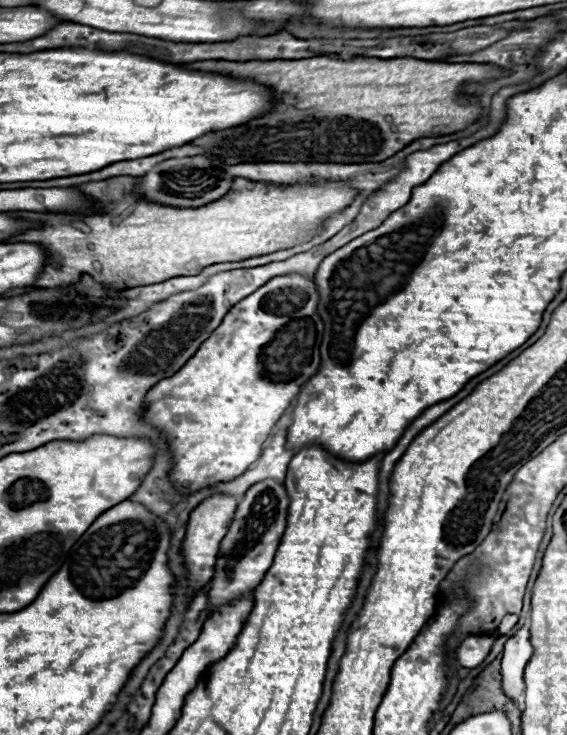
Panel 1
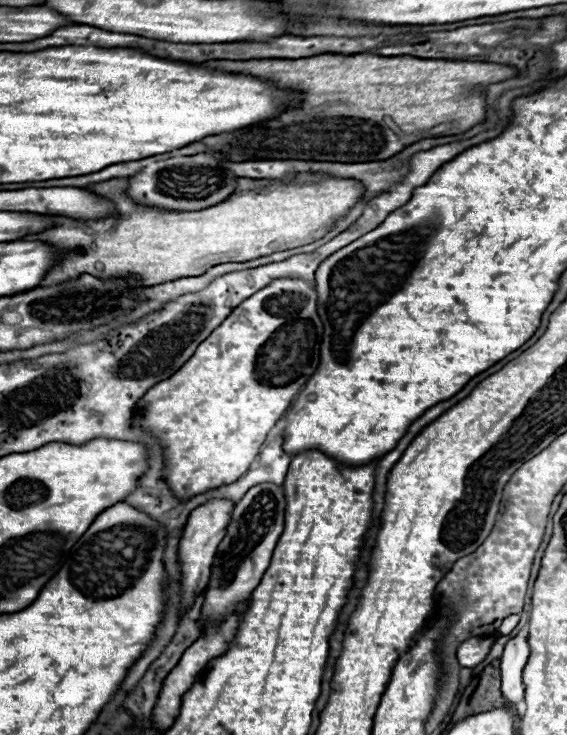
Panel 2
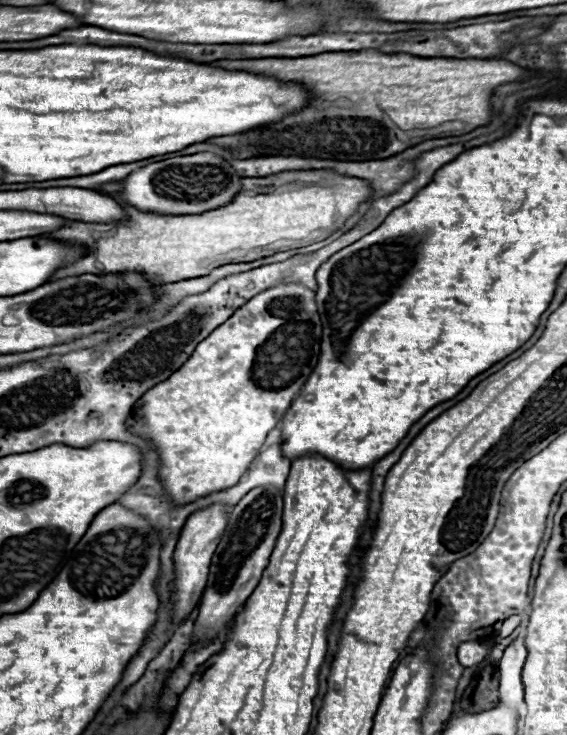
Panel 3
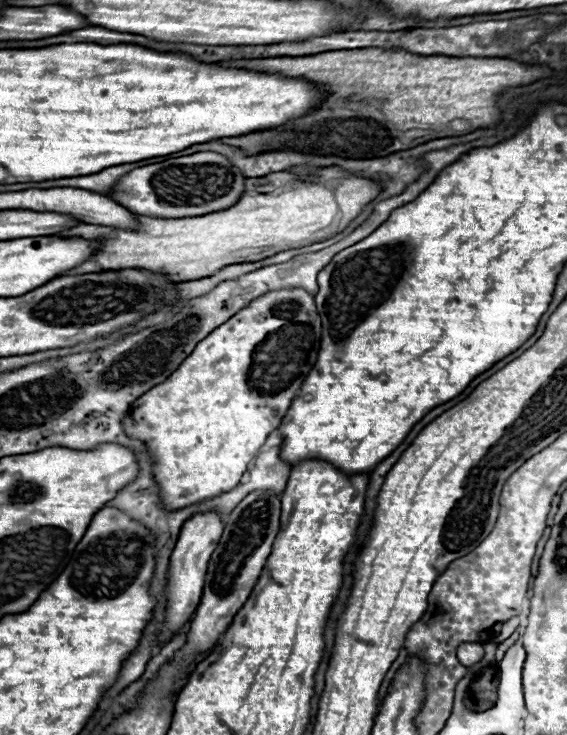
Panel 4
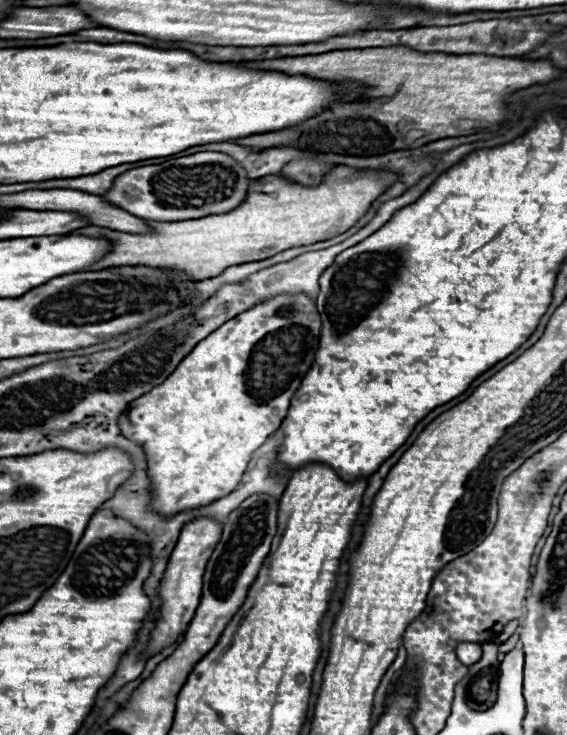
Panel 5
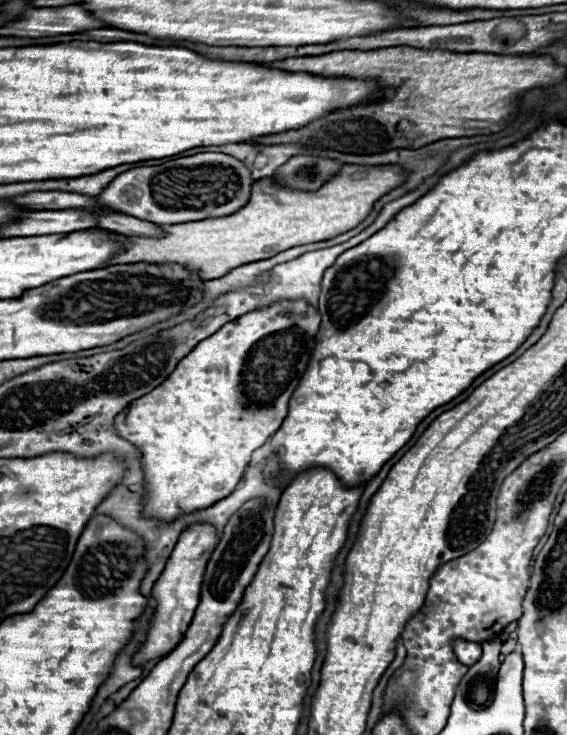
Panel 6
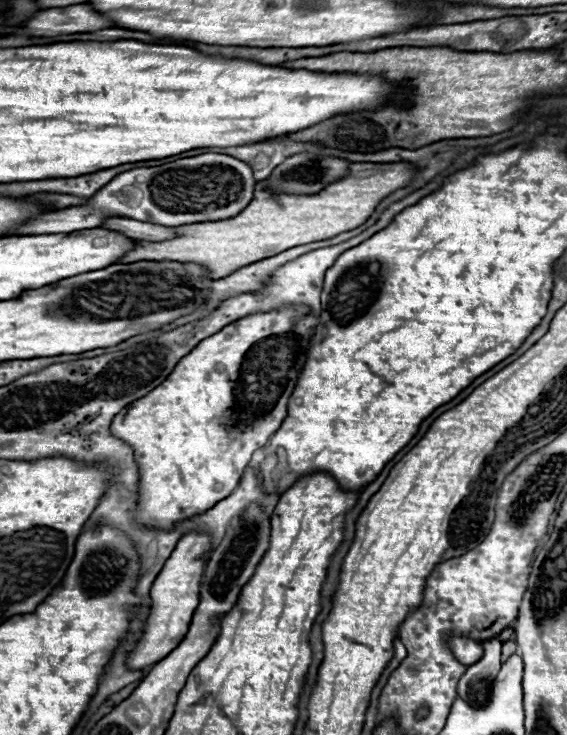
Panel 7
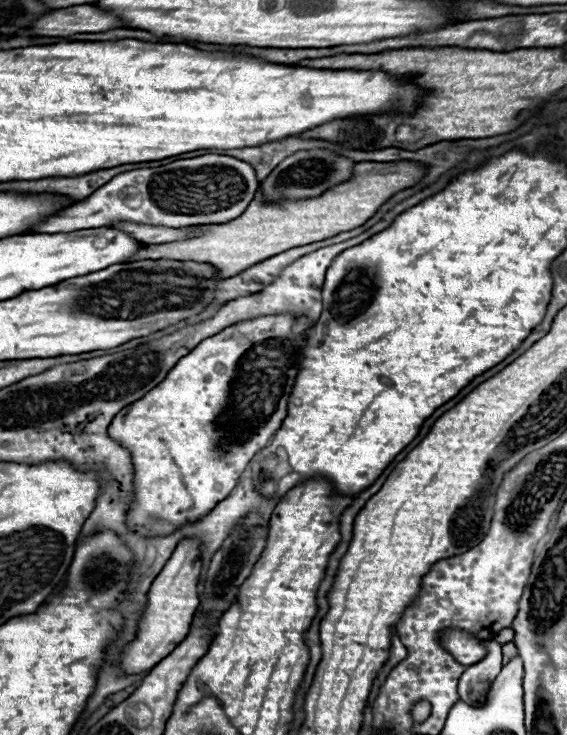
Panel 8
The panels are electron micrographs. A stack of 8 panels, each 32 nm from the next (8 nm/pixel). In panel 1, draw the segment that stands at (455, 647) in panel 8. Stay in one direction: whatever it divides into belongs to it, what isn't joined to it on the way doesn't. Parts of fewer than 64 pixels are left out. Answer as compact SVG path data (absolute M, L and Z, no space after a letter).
M472 635L462 640L456 650L456 660L462 668L476 668L488 656L496 637L490 635Z

